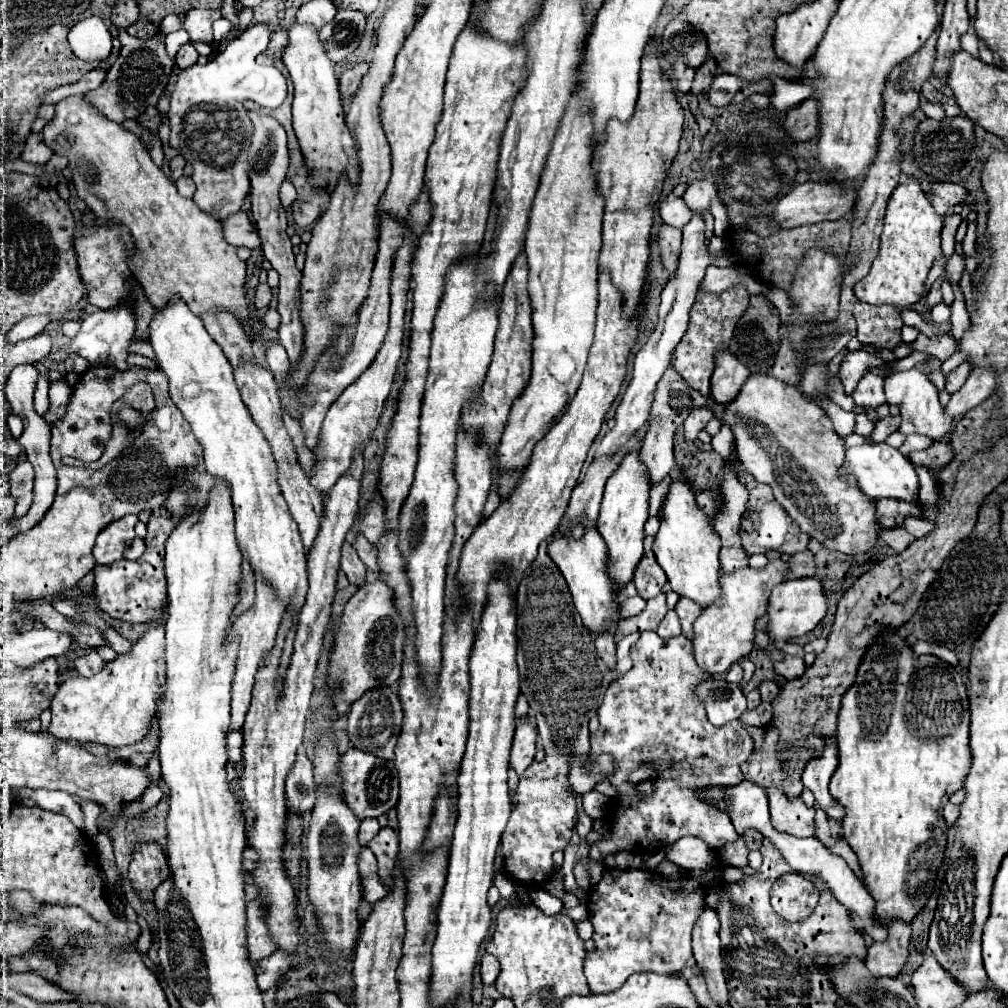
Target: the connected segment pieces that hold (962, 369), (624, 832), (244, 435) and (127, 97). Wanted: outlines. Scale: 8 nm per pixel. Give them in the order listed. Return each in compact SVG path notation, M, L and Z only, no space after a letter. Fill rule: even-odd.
M962 362L956 370L952 370L948 376L946 376L946 390L950 394L954 394L954 390L958 390L962 386L962 382L966 382L970 374L970 366L966 366L966 362Z
M646 630L640 634L640 640L632 646L630 658L632 668L608 686L602 706L598 708L600 728L590 736L592 760L596 760L600 754L610 754L614 758L614 772L610 776L610 784L618 792L616 810L608 834L602 840L590 844L590 858L604 860L606 856L618 852L634 852L646 856L652 850L668 848L684 836L696 836L704 840L712 850L718 850L726 842L738 838L738 832L734 830L730 816L726 816L714 804L702 800L700 792L710 786L736 786L738 782L742 782L744 774L740 766L754 750L754 742L740 720L728 722L724 728L716 728L708 722L706 710L702 710L702 702L698 702L698 698L694 698L692 692L694 682L698 682L698 678L708 678L708 674L702 674L698 670L692 656L690 640L686 636L662 640L656 632ZM644 764L652 766L652 794L640 794L638 784L632 784L628 780L630 774Z
M176 294L168 298L164 308L154 308L148 330L158 368L170 382L170 398L192 426L196 440L204 446L206 470L230 482L240 552L248 556L254 574L264 578L276 598L292 608L296 624L298 610L304 606L308 590L306 552L300 542L298 526L294 518L290 518L282 498L270 446L266 446L266 438L262 438L262 432L254 426L238 394L230 360L206 332L202 320Z
M120 32L120 42L122 42L122 50L118 60L114 62L114 66L108 70L106 74L106 82L96 88L90 90L86 94L86 98L90 100L90 104L96 106L96 110L100 110L100 114L104 114L110 120L122 122L128 118L138 118L148 106L156 106L160 96L164 94L170 76L172 76L172 68L174 68L174 60L168 56L166 46L164 46L164 34L156 34L150 38L136 38L130 36L128 32Z

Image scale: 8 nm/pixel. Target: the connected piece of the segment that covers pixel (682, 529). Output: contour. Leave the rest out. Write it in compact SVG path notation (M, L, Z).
M680 474L672 480L670 492L660 510L660 530L654 538L654 554L660 568L668 576L670 588L682 596L694 600L700 608L708 608L720 600L722 590L718 584L720 542L714 534L712 522L702 518L702 510L694 506L694 492L686 486L686 476Z

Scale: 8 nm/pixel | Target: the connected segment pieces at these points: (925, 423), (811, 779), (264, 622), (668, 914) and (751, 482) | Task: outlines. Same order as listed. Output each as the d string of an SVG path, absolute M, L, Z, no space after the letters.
M930 356L922 364L924 364L924 368L914 366L908 372L896 372L892 376L886 376L884 394L886 394L886 402L888 404L896 404L900 408L902 424L900 424L898 432L902 432L902 434L920 432L920 434L930 436L932 440L940 440L952 428L952 420L946 418L946 414L942 414L942 406L938 402L938 390L932 384L932 380L928 378L926 370L940 370L942 362L936 356Z
M826 740L826 750L820 758L814 758L810 760L810 764L806 766L804 774L802 774L802 782L804 782L804 788L812 790L818 806L822 810L826 810L828 806L836 806L838 802L834 800L834 796L830 794L828 790L828 782L830 782L830 776L834 774L838 766L838 756L836 756L836 744L828 742Z
M256 582L256 602L254 606L242 614L242 618L232 626L232 636L238 638L238 660L236 660L236 674L234 674L234 682L232 682L232 722L230 722L230 730L240 730L246 710L250 706L250 698L252 698L252 686L254 686L254 678L256 672L260 670L260 664L266 660L268 652L274 646L274 638L276 632L280 628L282 622L282 606L278 606L278 602L274 602L274 598L270 598L270 590L266 590L266 586L262 586L262 582Z
M606 870L602 882L588 894L586 908L594 926L596 952L588 952L584 960L584 974L592 994L606 994L618 990L634 972L672 974L686 966L694 966L692 956L692 928L704 910L702 876L690 872L682 880L670 882L652 872L642 870Z
M726 460L726 466L736 466L736 476L738 480L748 488L750 492L750 500L740 524L740 536L742 536L742 546L746 550L746 554L756 554L756 552L766 552L766 550L778 550L782 554L796 554L796 552L804 552L808 550L808 540L810 536L804 534L796 522L792 522L792 518L786 514L786 510L774 500L774 494L770 490L768 484L758 482L750 472L746 472L740 464Z

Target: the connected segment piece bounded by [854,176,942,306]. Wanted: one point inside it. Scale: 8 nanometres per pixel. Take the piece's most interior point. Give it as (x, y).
(910, 243)

